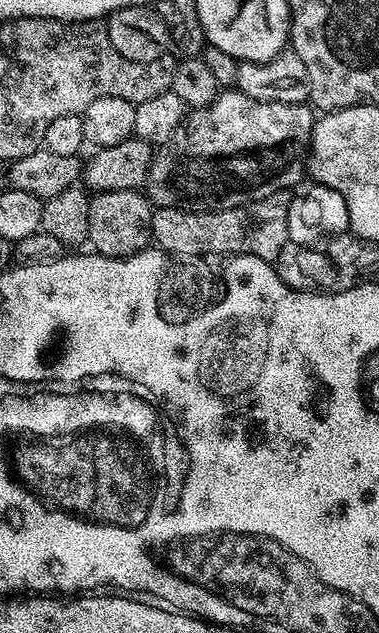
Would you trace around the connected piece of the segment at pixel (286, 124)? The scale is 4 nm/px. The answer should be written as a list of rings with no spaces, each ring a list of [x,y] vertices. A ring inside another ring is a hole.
[[[239,91],[221,92],[206,108],[185,112],[174,135],[153,152],[146,182],[148,200],[162,209],[211,211],[296,187],[306,177],[312,113],[308,103],[262,103]]]

